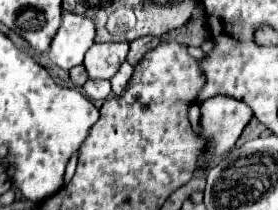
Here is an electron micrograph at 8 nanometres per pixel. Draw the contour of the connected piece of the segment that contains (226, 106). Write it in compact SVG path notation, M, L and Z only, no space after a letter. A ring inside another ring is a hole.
M217 94L217 96L211 96L211 98L203 100L199 104L199 108L201 108L201 118L199 118L201 132L199 132L199 138L205 142L205 148L203 148L203 152L201 152L201 156L197 160L197 168L201 168L201 166L209 168L219 156L223 156L225 152L229 152L235 146L241 132L251 122L253 110L245 102L241 102L241 100L233 98L233 96L223 96L223 94Z

